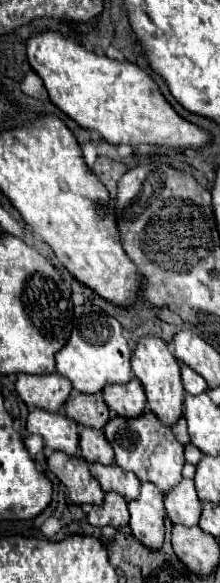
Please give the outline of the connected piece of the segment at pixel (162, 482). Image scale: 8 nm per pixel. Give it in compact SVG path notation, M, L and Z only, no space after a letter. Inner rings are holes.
M144 411L134 419L116 415L106 423L104 435L116 453L116 463L126 471L134 471L140 481L150 481L162 493L168 493L182 479L184 447L176 441L172 429L168 429L152 411Z

